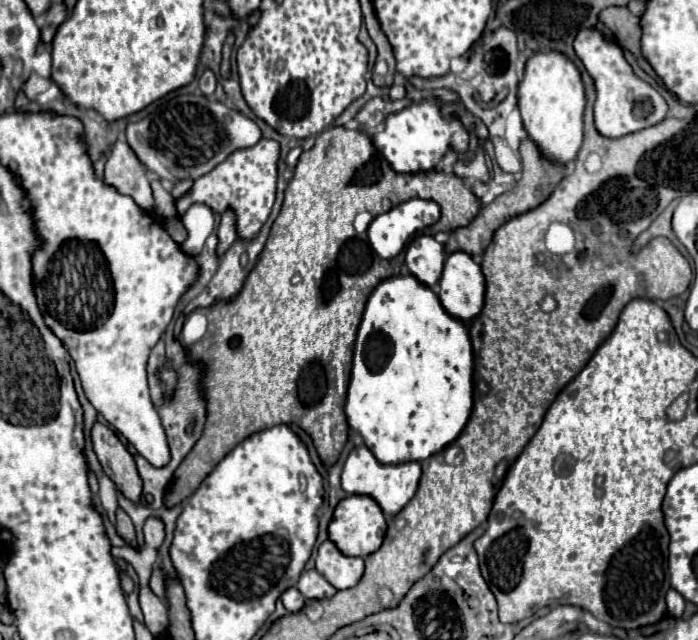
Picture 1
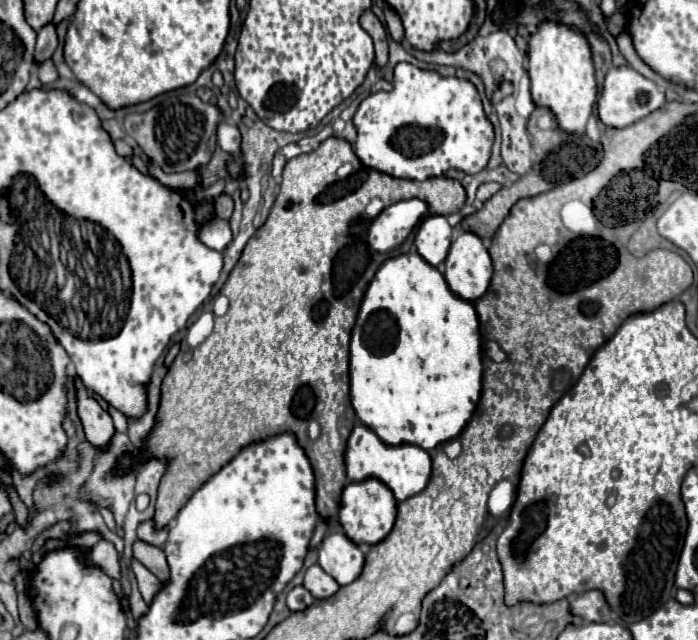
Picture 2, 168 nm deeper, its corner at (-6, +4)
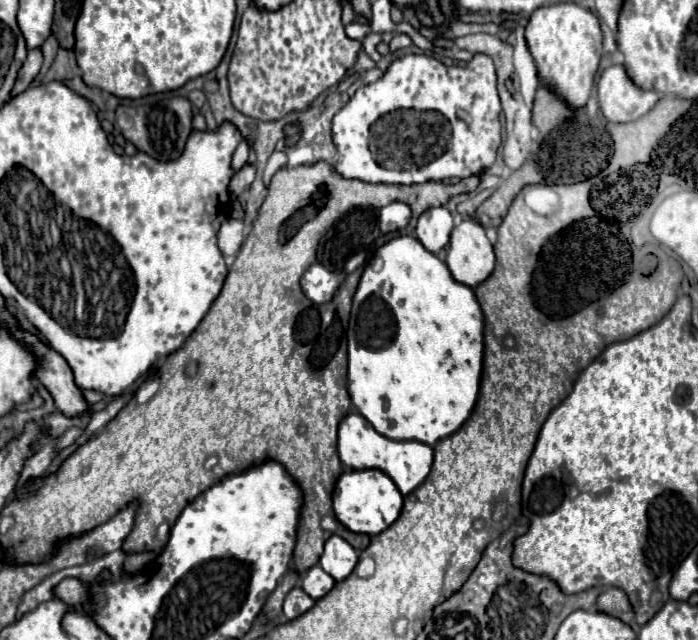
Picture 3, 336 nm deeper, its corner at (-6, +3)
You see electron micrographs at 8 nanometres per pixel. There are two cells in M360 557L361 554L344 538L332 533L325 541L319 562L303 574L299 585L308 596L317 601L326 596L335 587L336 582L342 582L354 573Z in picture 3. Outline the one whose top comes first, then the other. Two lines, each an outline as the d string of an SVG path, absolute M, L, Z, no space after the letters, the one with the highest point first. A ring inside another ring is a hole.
M332 533L325 541L324 552L321 554L318 564L333 577L333 580L342 582L354 573L360 557L361 554L357 553L344 538Z
M318 563L309 568L299 582L303 591L307 592L308 596L311 596L315 601L326 596L335 587L335 584L336 580L333 580L333 577L325 572Z

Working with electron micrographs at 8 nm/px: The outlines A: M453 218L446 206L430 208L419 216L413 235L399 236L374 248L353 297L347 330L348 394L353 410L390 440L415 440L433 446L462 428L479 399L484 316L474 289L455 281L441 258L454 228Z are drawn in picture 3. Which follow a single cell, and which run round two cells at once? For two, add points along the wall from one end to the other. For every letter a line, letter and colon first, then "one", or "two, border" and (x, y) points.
A: two, border (412, 235), (426, 249), (440, 256)

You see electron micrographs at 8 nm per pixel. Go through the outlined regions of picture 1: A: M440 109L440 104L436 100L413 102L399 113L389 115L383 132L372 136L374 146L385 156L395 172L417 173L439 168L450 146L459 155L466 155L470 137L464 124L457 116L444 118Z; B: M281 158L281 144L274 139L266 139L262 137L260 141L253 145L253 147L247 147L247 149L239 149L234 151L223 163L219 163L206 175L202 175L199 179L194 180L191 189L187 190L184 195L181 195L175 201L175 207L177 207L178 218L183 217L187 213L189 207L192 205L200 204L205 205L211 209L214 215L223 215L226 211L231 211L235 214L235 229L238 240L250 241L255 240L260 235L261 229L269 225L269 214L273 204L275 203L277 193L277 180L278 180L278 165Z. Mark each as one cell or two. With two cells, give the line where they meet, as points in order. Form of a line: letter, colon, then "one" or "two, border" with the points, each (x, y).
A: one
B: one

